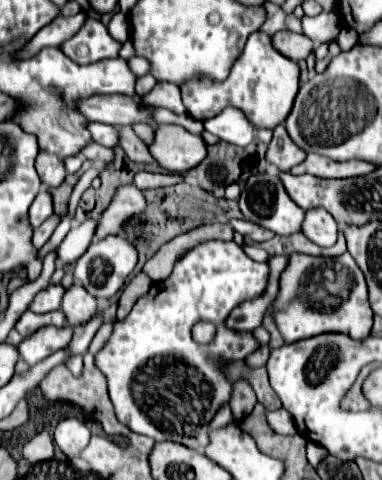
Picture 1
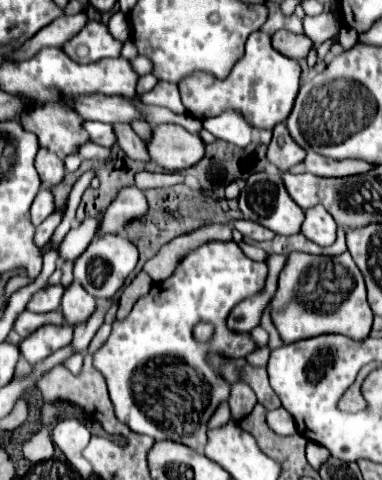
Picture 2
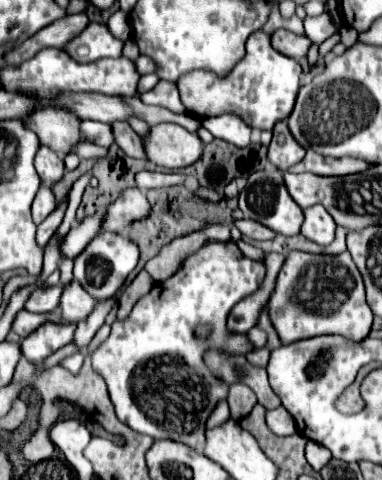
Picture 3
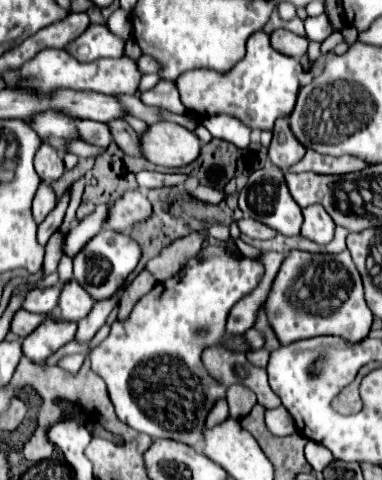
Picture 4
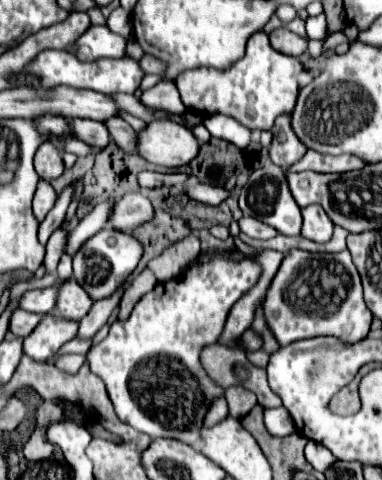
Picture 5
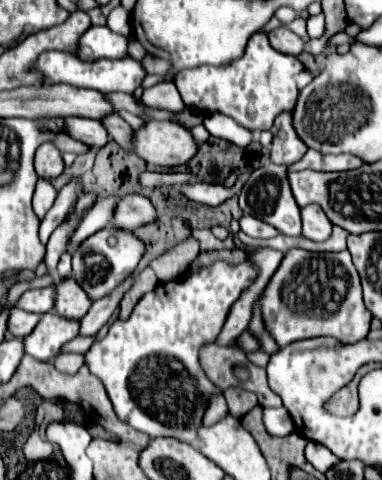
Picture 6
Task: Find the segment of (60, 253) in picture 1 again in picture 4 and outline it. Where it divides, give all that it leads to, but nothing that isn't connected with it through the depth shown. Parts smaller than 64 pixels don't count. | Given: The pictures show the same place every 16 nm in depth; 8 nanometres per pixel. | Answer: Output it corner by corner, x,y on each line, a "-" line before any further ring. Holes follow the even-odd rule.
98,206
94,214
86,216
82,222
78,222
64,238
64,246
62,252
70,258
76,256
76,252
80,252
80,248
84,248
84,244
88,244
88,240
92,240
92,236
96,236
106,222
106,214
108,214
108,206

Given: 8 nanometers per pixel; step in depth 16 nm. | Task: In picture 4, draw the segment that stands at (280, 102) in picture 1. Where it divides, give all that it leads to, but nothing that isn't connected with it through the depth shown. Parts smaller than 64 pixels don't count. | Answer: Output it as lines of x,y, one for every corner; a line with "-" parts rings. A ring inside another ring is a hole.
262,30
254,32
246,42
246,56
236,66
220,74
214,70
196,69
182,74
176,80
182,104
188,112
200,118
216,114
232,114
246,126
258,130
272,130
280,116
290,116
298,96
298,76
302,66
298,60
276,52
270,44
270,36

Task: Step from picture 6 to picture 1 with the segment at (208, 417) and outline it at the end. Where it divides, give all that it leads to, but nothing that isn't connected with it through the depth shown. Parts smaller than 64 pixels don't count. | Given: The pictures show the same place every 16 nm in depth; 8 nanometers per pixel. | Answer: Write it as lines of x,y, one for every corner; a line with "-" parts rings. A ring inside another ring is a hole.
226,404
218,414
216,414
216,420
212,420
212,430
218,430
218,428
224,428
224,426
228,426
228,424
234,424
236,420
234,420
234,416
232,416
232,410
230,410
230,406

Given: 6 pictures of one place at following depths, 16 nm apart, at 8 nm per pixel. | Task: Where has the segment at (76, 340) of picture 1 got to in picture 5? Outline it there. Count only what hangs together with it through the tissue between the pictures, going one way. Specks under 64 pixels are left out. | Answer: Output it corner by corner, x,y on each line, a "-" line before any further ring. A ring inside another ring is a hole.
124,282
124,284
118,288
118,292
112,294
110,298
104,298
104,300
94,302
92,312
88,312
88,316
84,316
84,320
78,322
80,328
78,328
78,334
76,334
76,336
78,336
80,340
90,340
90,338
94,338
94,334
106,324
110,312
118,306
120,296
122,296
122,292
128,288
128,284
130,284
130,282

